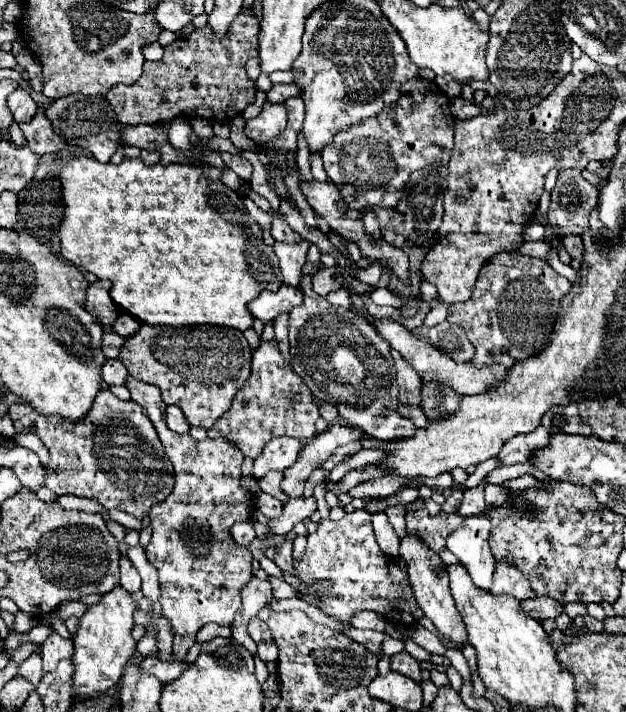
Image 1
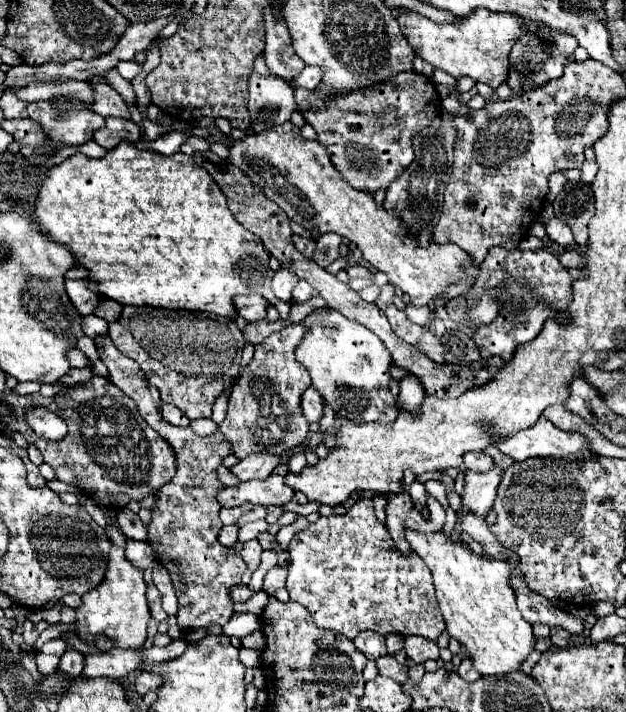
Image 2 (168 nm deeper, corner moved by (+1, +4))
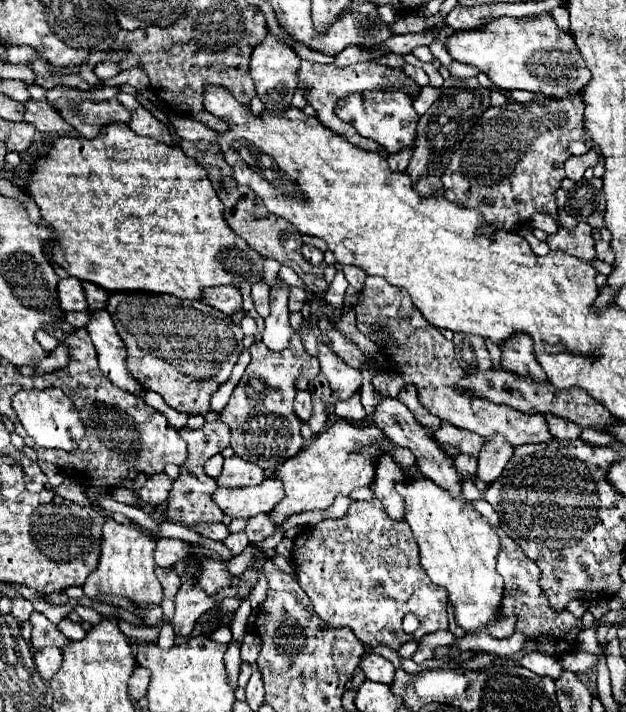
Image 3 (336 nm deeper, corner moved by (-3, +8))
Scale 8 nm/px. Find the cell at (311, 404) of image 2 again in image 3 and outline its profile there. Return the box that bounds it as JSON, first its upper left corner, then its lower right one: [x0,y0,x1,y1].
[293,391,313,421]

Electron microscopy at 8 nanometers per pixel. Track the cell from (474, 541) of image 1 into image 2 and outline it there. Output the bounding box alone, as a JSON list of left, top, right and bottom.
[461,465,501,517]

